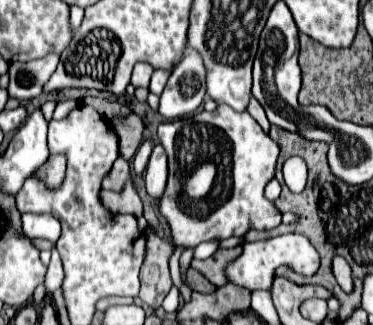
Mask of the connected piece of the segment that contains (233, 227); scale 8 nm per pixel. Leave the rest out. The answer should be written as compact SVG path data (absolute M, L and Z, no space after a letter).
M220 104L220 108L214 112L204 112L204 116L198 114L160 124L158 138L170 160L168 188L166 196L160 200L160 214L168 220L176 246L192 248L212 238L242 236L250 228L270 230L280 224L280 212L270 200L264 198L264 186L274 178L274 166L280 148L248 112L238 114L230 106Z

